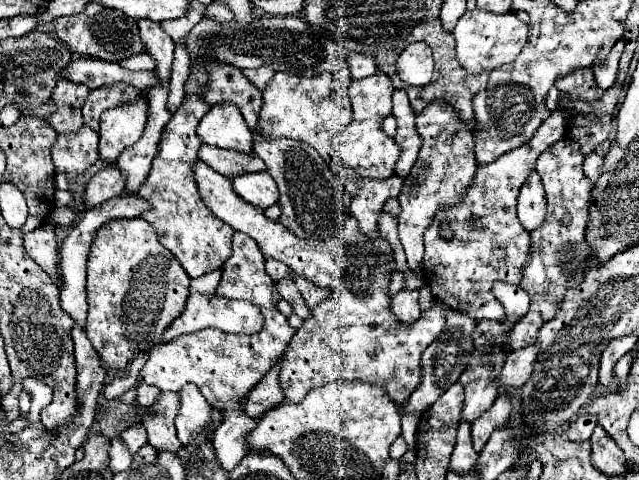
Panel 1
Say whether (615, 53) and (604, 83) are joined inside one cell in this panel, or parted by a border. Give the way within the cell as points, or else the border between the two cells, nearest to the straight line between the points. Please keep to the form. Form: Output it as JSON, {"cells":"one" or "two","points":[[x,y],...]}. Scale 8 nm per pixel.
{"cells":"one","points":[[614,68]]}

